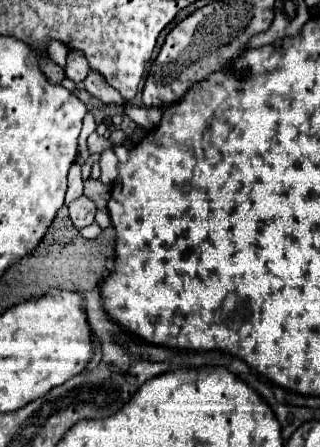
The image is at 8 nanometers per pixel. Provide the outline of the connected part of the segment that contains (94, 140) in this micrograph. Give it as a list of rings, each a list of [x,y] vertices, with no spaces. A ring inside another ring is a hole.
[[[96,132],[89,135],[87,145],[90,154],[102,153],[106,148],[113,148],[110,139],[99,136]]]

